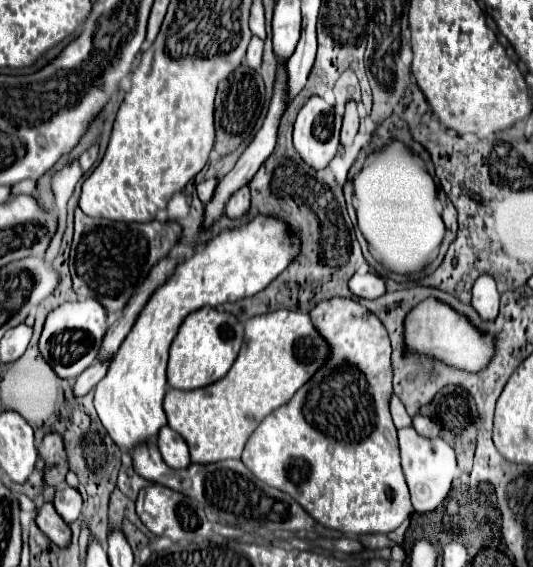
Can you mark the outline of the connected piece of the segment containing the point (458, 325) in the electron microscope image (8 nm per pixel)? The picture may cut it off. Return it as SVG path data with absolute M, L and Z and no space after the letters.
M425 299L407 315L405 343L409 351L427 353L451 367L459 367L465 371L479 371L493 357L493 339L481 335L465 317L457 315L451 307L435 299Z

